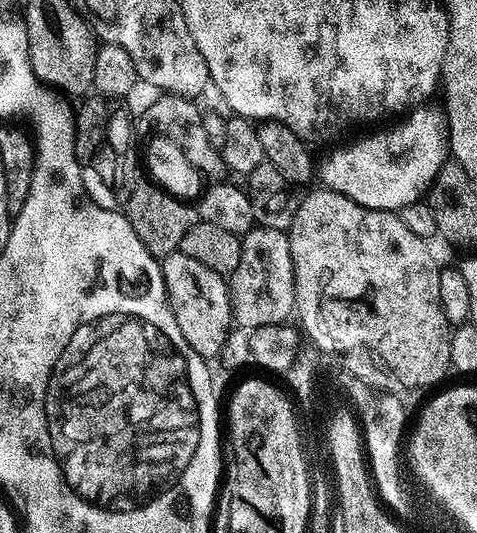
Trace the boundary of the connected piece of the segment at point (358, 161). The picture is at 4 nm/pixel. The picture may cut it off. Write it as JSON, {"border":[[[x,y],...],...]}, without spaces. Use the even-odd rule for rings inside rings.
{"border":[[[415,106],[402,117],[407,119],[397,120],[395,127],[374,131],[347,147],[336,148],[322,164],[317,164],[321,186],[368,209],[401,213],[404,205],[419,202],[429,192],[436,173],[448,162],[446,113],[441,106],[430,106]]]}

